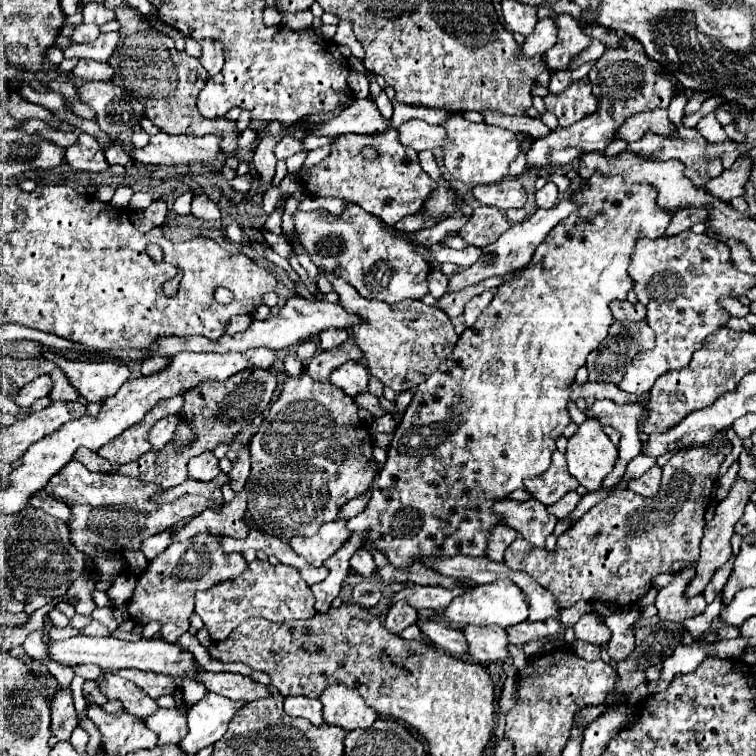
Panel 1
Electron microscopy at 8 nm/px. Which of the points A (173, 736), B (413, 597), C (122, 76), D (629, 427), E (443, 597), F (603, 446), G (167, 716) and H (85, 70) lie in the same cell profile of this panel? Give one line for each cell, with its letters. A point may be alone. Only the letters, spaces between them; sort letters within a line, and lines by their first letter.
A G
B E
C
D
F
H

